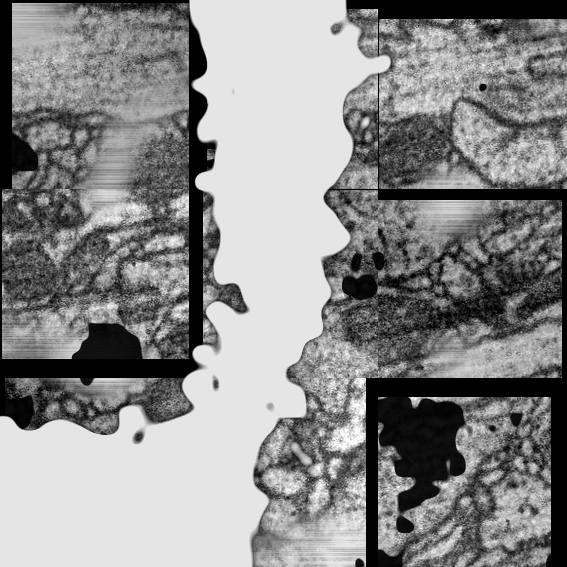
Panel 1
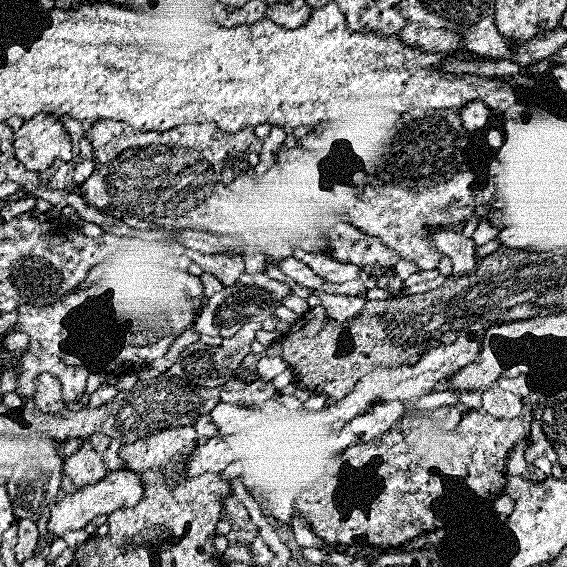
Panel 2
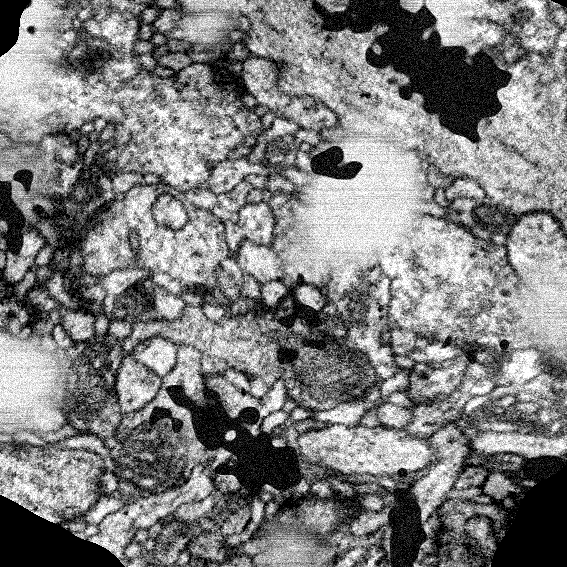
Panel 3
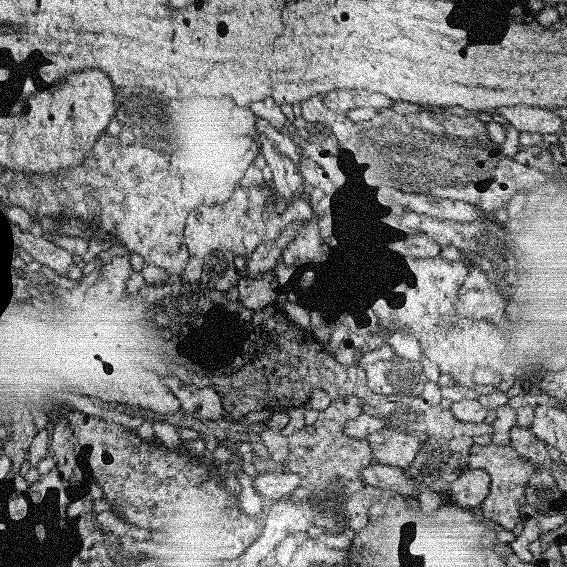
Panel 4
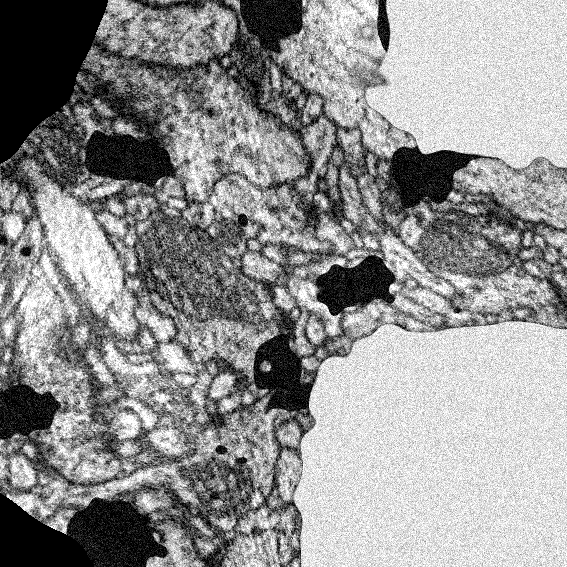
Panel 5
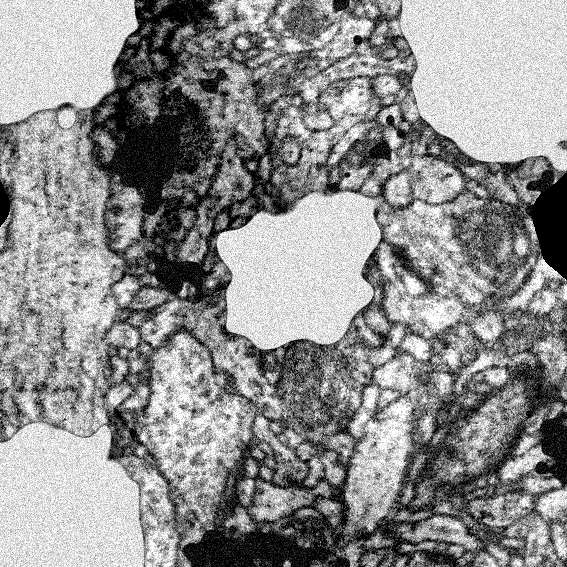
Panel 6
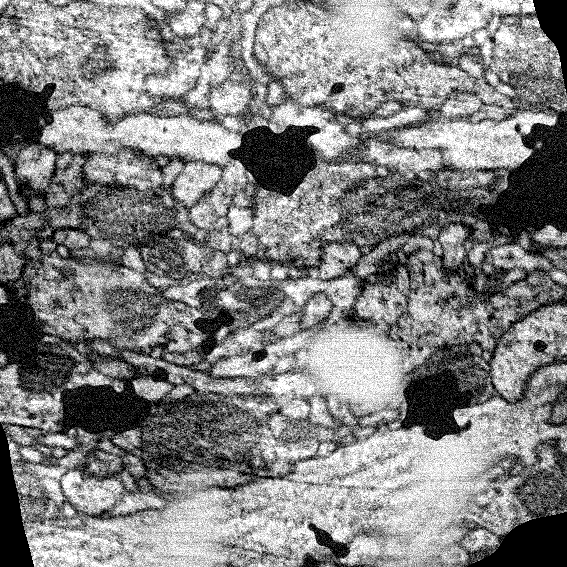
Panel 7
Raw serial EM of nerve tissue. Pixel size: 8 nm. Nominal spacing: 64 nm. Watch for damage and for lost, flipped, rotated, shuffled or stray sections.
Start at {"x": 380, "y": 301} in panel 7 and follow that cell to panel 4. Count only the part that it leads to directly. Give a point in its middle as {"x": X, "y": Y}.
{"x": 253, "y": 212}

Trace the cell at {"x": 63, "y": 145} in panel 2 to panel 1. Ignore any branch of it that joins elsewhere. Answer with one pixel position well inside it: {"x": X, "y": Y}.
{"x": 44, "y": 135}

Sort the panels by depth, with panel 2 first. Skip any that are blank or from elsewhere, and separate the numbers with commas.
2, 7, 1, 4, 5, 6, 3

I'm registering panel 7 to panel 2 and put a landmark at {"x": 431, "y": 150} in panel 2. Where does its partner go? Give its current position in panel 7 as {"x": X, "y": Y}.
{"x": 462, "y": 370}

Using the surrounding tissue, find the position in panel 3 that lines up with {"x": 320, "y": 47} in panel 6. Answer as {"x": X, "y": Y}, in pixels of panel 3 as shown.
{"x": 68, "y": 185}

